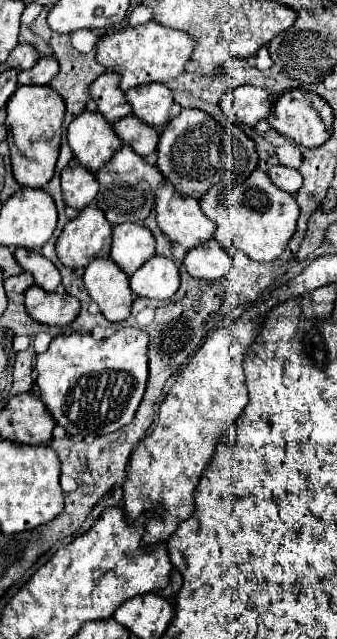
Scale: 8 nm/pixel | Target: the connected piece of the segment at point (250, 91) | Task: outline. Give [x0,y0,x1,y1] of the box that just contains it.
[223,86,275,126]

